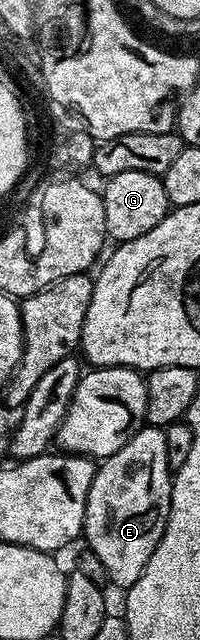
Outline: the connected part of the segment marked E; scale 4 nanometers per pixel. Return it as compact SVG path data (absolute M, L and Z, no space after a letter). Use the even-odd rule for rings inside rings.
M144 425L132 434L131 438L125 441L125 445L121 445L121 449L117 449L117 453L113 453L107 459L102 460L95 468L95 476L93 477L93 485L89 485L89 497L85 501L85 521L83 522L83 535L87 539L86 546L100 558L102 565L105 567L105 573L108 580L112 584L114 582L120 589L132 587L139 580L141 573L145 569L145 565L149 561L149 557L153 557L153 549L157 549L157 545L161 541L161 537L165 533L165 525L169 517L169 509L171 508L171 481L173 472L167 466L167 458L165 457L165 433L161 427L153 427Z

